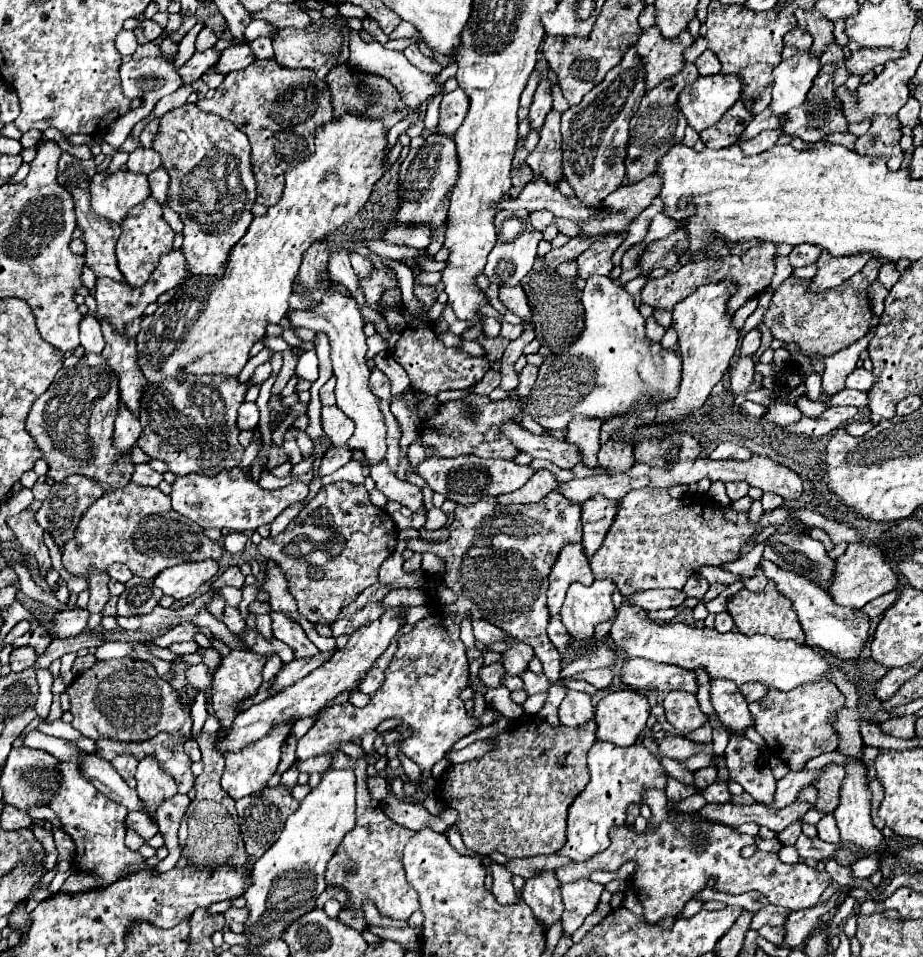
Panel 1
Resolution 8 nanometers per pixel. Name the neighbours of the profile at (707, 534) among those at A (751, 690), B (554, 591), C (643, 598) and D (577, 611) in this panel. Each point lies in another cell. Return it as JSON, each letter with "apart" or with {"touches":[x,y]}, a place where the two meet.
{"A":"apart","B":{"touches":[591,569]},"C":{"touches":[654,588]},"D":{"touches":[607,579]}}

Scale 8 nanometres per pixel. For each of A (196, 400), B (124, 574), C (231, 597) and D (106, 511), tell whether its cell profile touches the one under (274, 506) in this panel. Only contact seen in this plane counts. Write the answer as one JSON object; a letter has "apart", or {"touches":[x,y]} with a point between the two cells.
{"A":{"touches":[208,474]},"B":"apart","C":"apart","D":{"touches":[184,515]}}

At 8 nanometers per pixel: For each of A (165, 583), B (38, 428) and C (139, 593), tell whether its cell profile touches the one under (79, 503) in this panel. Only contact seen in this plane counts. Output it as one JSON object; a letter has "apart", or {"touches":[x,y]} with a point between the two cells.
{"A":"apart","B":{"touches":[85,477]},"C":"apart"}

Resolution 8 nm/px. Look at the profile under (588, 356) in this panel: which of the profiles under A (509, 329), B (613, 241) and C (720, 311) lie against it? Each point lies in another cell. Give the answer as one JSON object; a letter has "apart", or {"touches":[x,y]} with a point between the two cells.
{"A":"apart","B":{"touches":[597,274]},"C":{"touches":[656,403]}}

